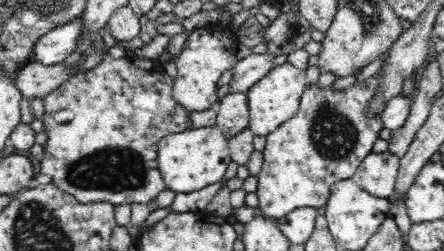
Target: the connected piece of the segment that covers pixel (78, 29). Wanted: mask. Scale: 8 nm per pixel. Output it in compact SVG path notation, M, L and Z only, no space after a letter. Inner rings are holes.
M80 18L53 28L36 40L33 54L29 61L38 62L43 66L61 64L75 52L78 38L82 36L82 33L82 21L80 21Z

